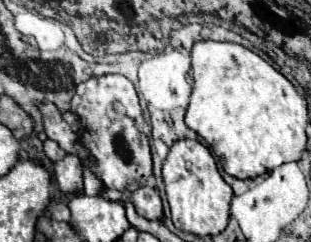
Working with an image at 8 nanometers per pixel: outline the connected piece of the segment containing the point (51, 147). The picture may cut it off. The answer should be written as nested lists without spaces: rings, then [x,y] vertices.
[[[49,139],[43,143],[43,151],[51,161],[59,161],[59,159],[65,157],[65,151],[55,141],[49,141]]]

